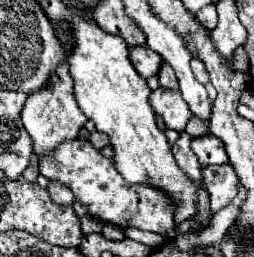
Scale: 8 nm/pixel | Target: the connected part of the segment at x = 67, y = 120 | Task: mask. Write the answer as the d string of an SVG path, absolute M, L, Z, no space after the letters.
M57 31L57 36L65 50L65 61L53 71L51 87L29 95L27 101L25 101L25 109L23 109L23 113L21 113L23 125L25 125L27 133L29 133L31 139L33 139L33 149L35 149L35 155L37 155L37 157L49 155L49 153L53 153L61 143L77 139L81 127L87 123L87 117L81 113L81 109L79 109L79 105L77 105L74 97L74 83L73 79L71 79L69 65L66 60L67 53L69 53L69 49L71 49L71 40L65 33L61 33L61 31Z

